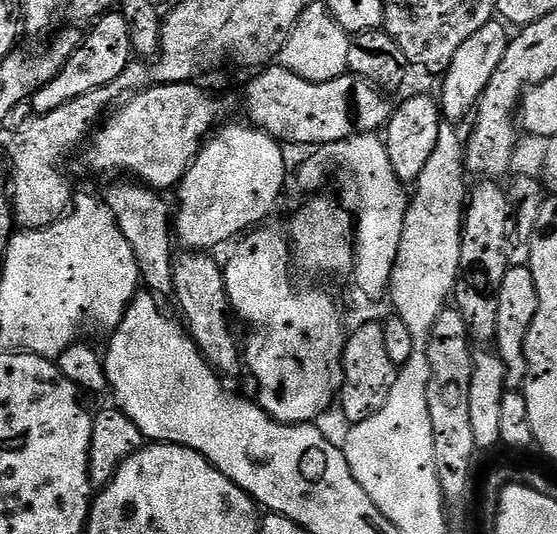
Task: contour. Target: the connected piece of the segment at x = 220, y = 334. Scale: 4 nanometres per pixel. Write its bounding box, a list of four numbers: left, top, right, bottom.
[174,250,240,374]

